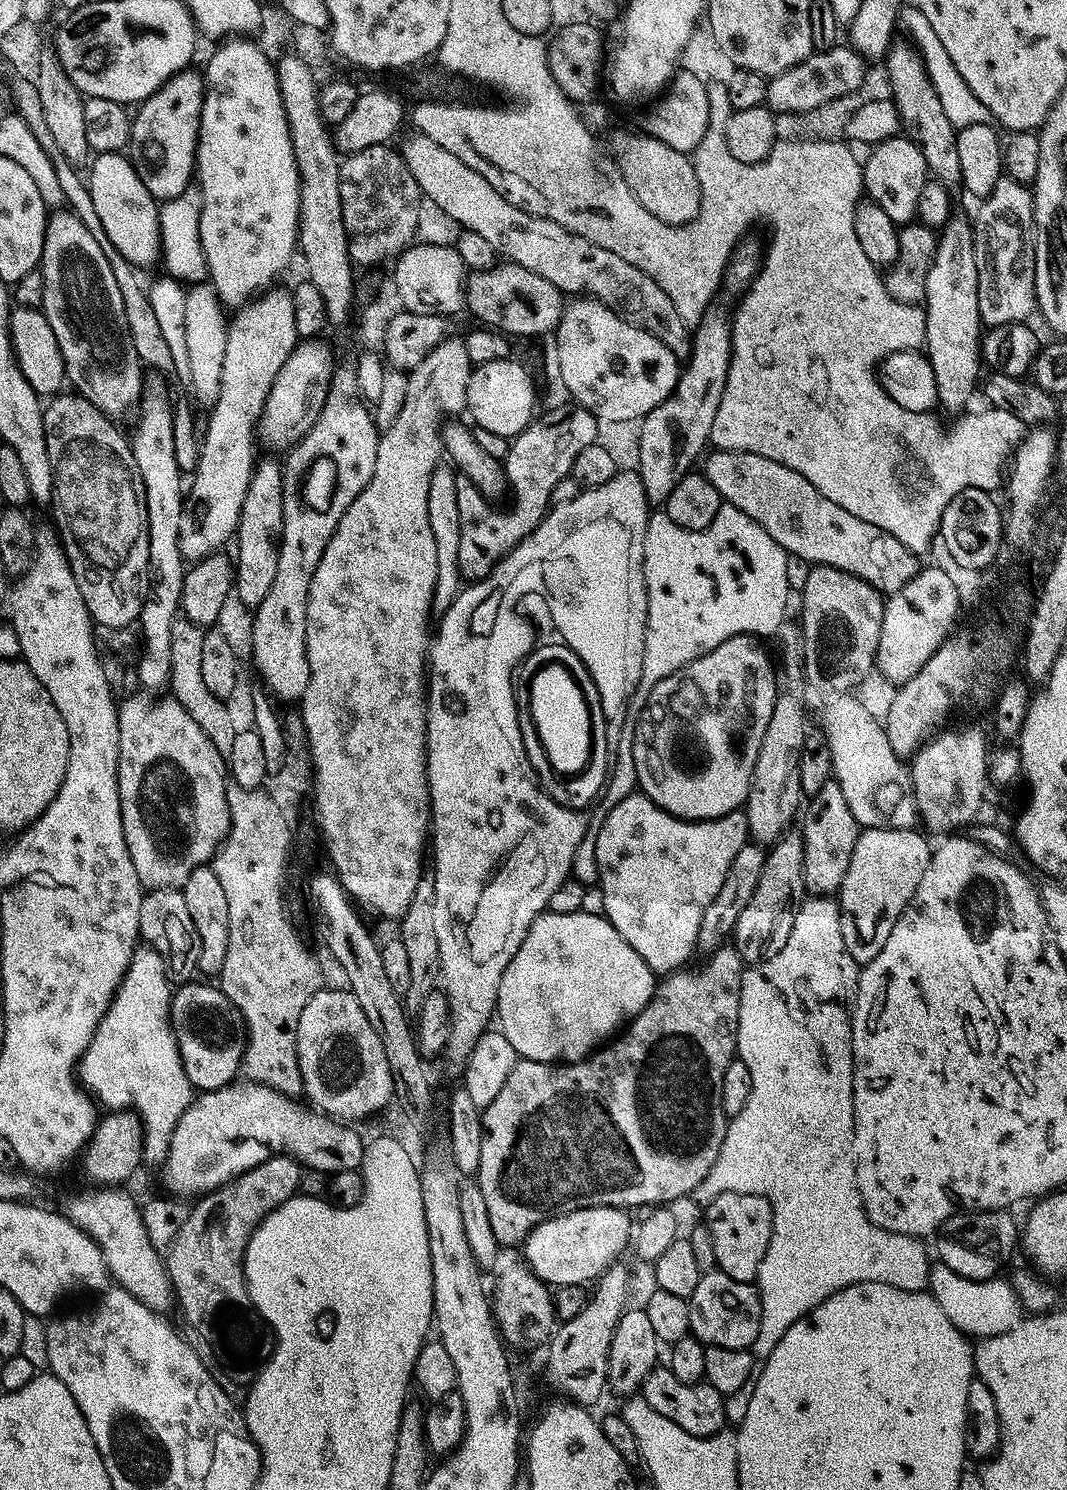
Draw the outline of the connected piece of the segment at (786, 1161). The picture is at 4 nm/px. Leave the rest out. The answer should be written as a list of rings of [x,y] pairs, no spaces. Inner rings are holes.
[[[808,898],[801,903],[794,918],[794,930],[790,930],[790,938],[786,938],[786,946],[774,954],[774,958],[762,960],[744,969],[744,977],[740,983],[740,1013],[738,1014],[738,1034],[736,1035],[736,1051],[738,1059],[746,1062],[750,1069],[750,1098],[746,1098],[746,1106],[737,1116],[728,1121],[726,1138],[722,1142],[722,1150],[718,1150],[718,1158],[714,1166],[710,1166],[710,1174],[698,1182],[694,1193],[695,1199],[707,1202],[713,1196],[723,1192],[738,1194],[754,1194],[766,1198],[772,1206],[772,1228],[770,1246],[759,1264],[759,1274],[756,1279],[757,1292],[760,1294],[760,1320],[758,1335],[751,1346],[753,1357],[763,1358],[778,1346],[778,1338],[798,1318],[816,1308],[825,1298],[832,1296],[847,1285],[858,1281],[886,1282],[890,1286],[898,1286],[902,1290],[922,1292],[928,1288],[928,1269],[930,1267],[930,1252],[924,1249],[925,1241],[915,1236],[903,1236],[894,1231],[886,1231],[877,1224],[870,1222],[865,1214],[861,1194],[857,1188],[856,1159],[853,1157],[854,1122],[853,1122],[853,1060],[852,1060],[852,1018],[849,1004],[856,991],[858,965],[850,958],[850,950],[846,950],[846,942],[842,942],[842,922],[840,921],[840,906],[832,898]]]

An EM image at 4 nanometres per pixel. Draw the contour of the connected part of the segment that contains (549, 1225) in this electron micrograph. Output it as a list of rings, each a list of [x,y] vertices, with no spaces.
[[[610,1203],[551,1216],[524,1239],[523,1263],[549,1286],[587,1285],[587,1280],[595,1281],[606,1269],[617,1263],[624,1247],[627,1244],[629,1247],[634,1236],[634,1220],[627,1215],[631,1216],[624,1208],[615,1208]]]

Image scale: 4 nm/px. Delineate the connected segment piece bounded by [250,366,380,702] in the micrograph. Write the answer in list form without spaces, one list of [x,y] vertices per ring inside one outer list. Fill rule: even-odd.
[[[337,367],[317,420],[300,440],[287,449],[288,461],[285,459],[282,464],[284,525],[278,554],[278,574],[274,577],[274,586],[270,586],[270,594],[266,594],[265,600],[256,607],[253,615],[250,660],[256,663],[256,672],[264,679],[263,687],[277,701],[299,702],[306,694],[306,686],[310,682],[310,662],[306,658],[306,602],[310,594],[310,582],[342,514],[346,514],[350,502],[354,502],[354,498],[358,498],[358,494],[362,494],[362,490],[372,480],[379,441],[373,413],[361,397],[354,367]]]

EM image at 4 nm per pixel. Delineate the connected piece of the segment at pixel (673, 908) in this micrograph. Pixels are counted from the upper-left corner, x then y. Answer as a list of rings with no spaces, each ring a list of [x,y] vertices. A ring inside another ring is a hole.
[[[633,794],[622,798],[622,802],[614,805],[606,814],[596,839],[596,861],[600,875],[598,889],[600,888],[601,894],[604,895],[603,915],[612,923],[614,930],[618,930],[618,934],[622,934],[624,941],[644,959],[646,966],[652,969],[653,973],[671,974],[683,969],[687,965],[684,963],[696,952],[696,939],[698,930],[702,926],[702,914],[706,914],[706,906],[710,906],[710,902],[714,902],[714,894],[718,894],[719,888],[722,887],[722,881],[726,878],[726,870],[730,870],[730,862],[734,862],[734,854],[738,854],[738,850],[742,850],[742,846],[749,843],[749,840],[748,818],[740,810],[713,820],[679,820],[677,816],[671,816],[669,812],[659,808],[649,796]]]

